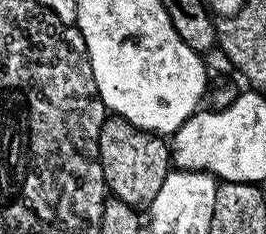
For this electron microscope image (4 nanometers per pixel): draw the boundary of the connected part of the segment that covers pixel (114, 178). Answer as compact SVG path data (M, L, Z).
M114 115L108 116L101 127L99 162L108 194L114 200L124 201L126 205L134 207L150 206L165 182L167 173L173 169L171 150L160 134L147 133Z

